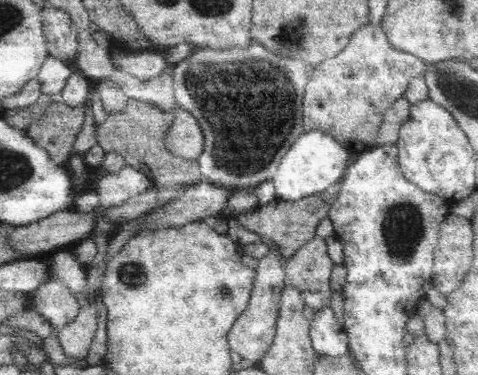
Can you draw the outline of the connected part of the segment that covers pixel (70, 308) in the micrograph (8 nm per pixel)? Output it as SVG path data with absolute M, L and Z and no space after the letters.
M47 280L33 293L31 303L57 329L65 327L78 316L79 304L71 290L60 280Z

